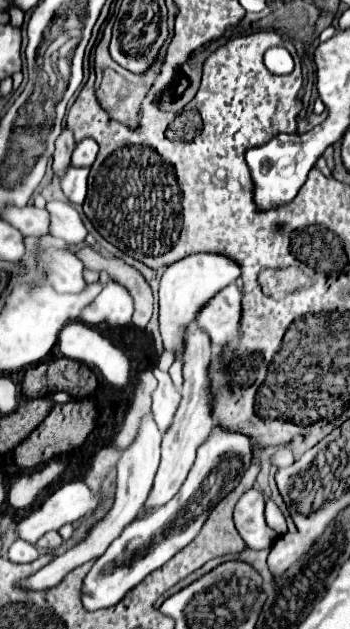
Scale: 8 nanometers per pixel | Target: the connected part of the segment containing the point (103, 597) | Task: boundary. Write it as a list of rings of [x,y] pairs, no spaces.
[[[217,424],[209,438],[197,448],[195,464],[183,482],[181,490],[161,508],[147,514],[145,518],[133,520],[121,532],[119,538],[111,542],[107,552],[99,556],[83,580],[81,602],[85,610],[103,610],[119,604],[129,590],[143,582],[153,570],[169,562],[177,552],[181,552],[203,528],[209,512],[241,482],[241,476],[251,464],[253,448],[251,440],[241,432],[233,432]]]

